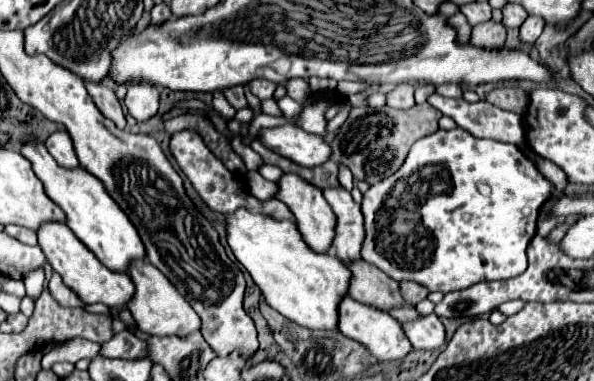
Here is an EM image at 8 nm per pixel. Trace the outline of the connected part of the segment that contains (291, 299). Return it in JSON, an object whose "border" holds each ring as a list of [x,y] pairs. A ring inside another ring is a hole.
{"border":[[[243,207],[227,217],[227,237],[237,261],[249,271],[255,285],[261,289],[265,301],[273,309],[277,309],[289,321],[295,321],[307,329],[335,331],[339,327],[339,303],[347,295],[347,287],[351,285],[351,271],[335,253],[311,251],[293,221],[275,221],[265,215],[251,213]]]}

